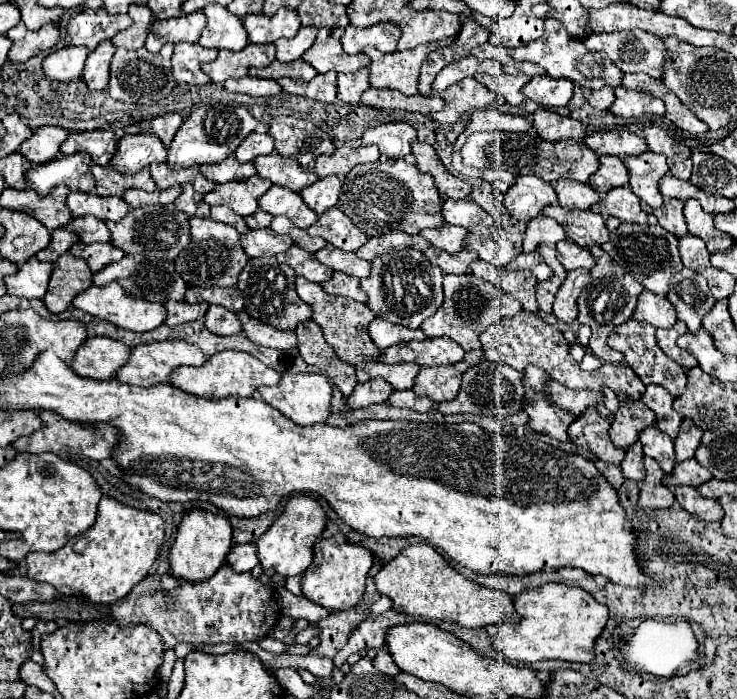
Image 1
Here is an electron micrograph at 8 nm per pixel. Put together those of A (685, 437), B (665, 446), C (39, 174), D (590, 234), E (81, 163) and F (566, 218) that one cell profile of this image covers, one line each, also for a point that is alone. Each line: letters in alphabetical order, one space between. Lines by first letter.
A
B
C E
D F

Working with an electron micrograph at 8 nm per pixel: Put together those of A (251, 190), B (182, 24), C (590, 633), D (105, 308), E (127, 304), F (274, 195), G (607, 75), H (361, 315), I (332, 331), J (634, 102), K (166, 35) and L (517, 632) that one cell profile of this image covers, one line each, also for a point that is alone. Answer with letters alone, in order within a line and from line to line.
A
B K
C L
D E
F
G
H I
J

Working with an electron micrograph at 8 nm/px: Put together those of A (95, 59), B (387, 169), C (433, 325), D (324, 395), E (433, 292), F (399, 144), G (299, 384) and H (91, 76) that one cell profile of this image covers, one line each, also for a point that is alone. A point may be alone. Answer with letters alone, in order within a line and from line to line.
A H
B
C
D G
E
F

